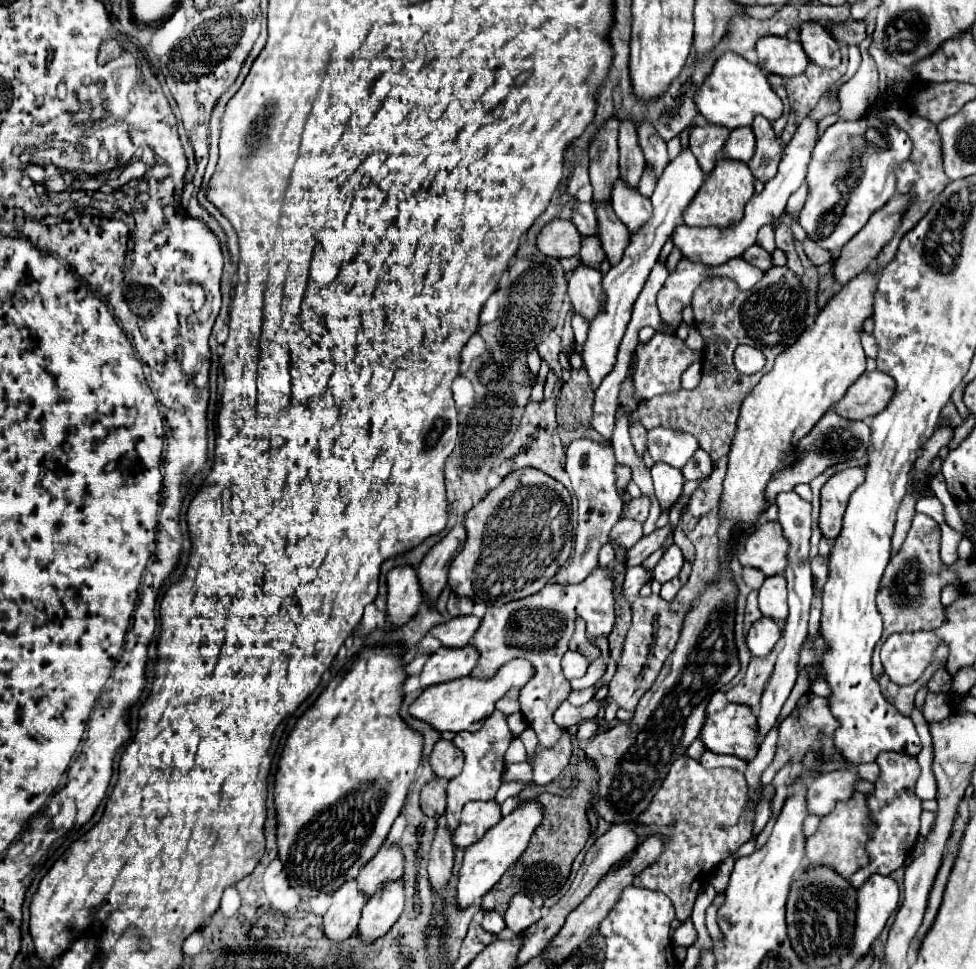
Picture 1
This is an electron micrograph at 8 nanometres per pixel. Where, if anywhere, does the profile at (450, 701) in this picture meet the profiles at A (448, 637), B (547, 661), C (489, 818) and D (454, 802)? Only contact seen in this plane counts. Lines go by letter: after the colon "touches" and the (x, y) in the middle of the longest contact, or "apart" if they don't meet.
A: apart
B: touches (506, 663)
C: apart
D: touches (479, 728)

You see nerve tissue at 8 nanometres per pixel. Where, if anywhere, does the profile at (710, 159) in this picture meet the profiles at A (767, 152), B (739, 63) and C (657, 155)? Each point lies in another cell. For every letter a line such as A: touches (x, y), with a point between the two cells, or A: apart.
A: apart
B: touches (719, 125)
C: apart

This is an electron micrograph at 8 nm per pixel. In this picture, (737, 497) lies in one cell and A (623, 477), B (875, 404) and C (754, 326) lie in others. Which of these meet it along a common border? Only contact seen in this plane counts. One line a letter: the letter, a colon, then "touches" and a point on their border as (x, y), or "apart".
A: apart
B: touches (848, 388)
C: touches (758, 383)

